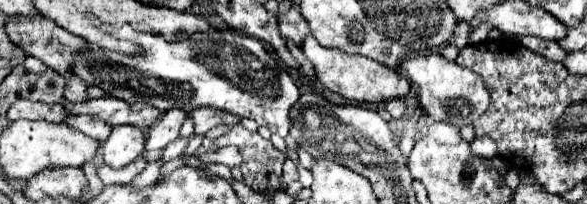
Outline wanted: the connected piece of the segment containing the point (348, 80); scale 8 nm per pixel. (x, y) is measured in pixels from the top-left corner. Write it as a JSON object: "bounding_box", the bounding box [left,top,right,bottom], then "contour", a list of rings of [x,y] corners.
{"bounding_box":[301,35,411,103],"contour":[[[307,35],[303,39],[301,51],[313,63],[313,69],[317,73],[317,81],[325,89],[329,89],[329,91],[333,91],[333,93],[337,93],[337,95],[341,95],[349,101],[381,103],[381,101],[391,101],[391,99],[397,99],[397,97],[405,97],[411,91],[409,81],[401,73],[397,73],[395,69],[391,69],[383,63],[377,63],[373,59],[361,57],[361,55],[347,55],[347,53],[337,51],[333,47],[321,47],[313,35]]]}

